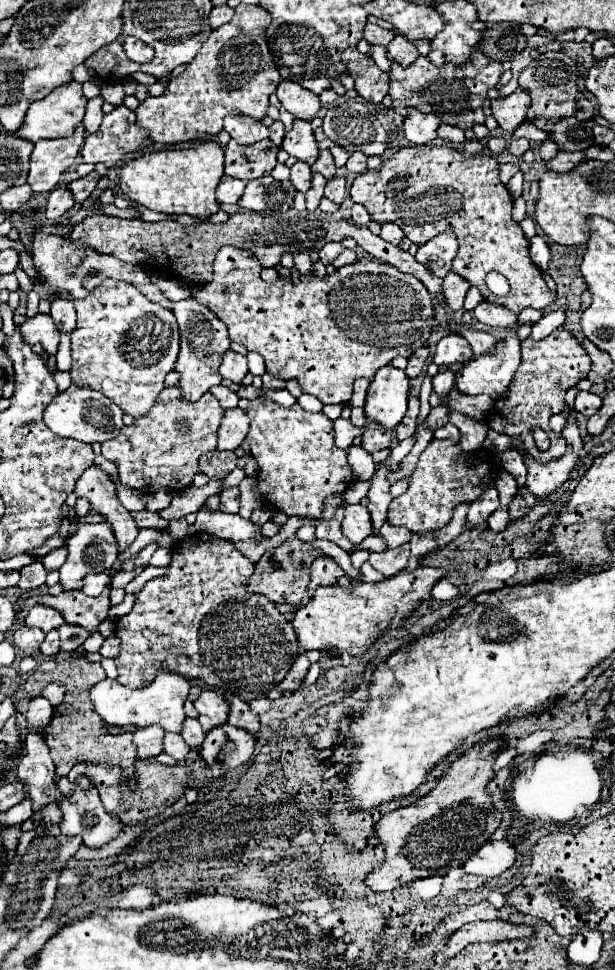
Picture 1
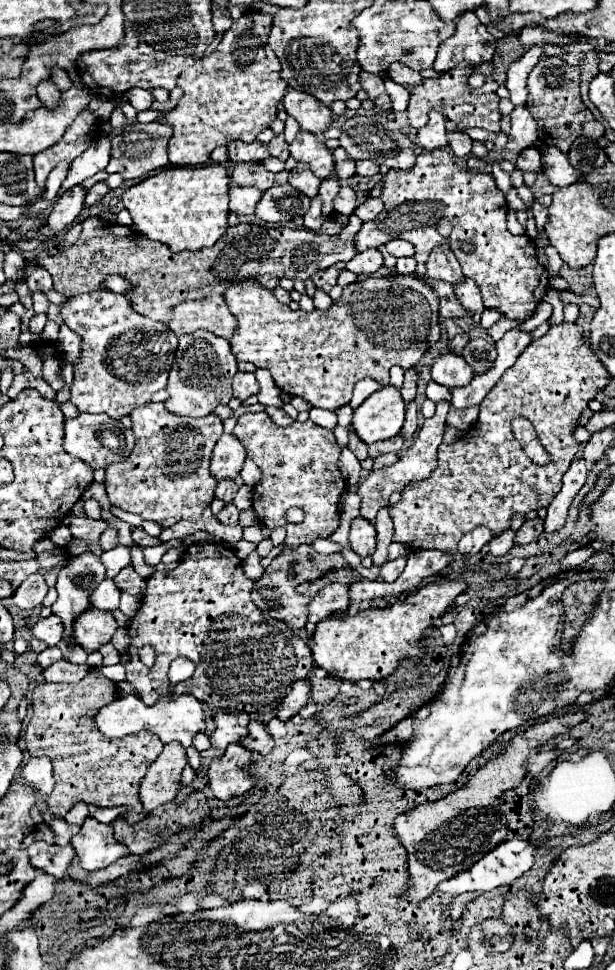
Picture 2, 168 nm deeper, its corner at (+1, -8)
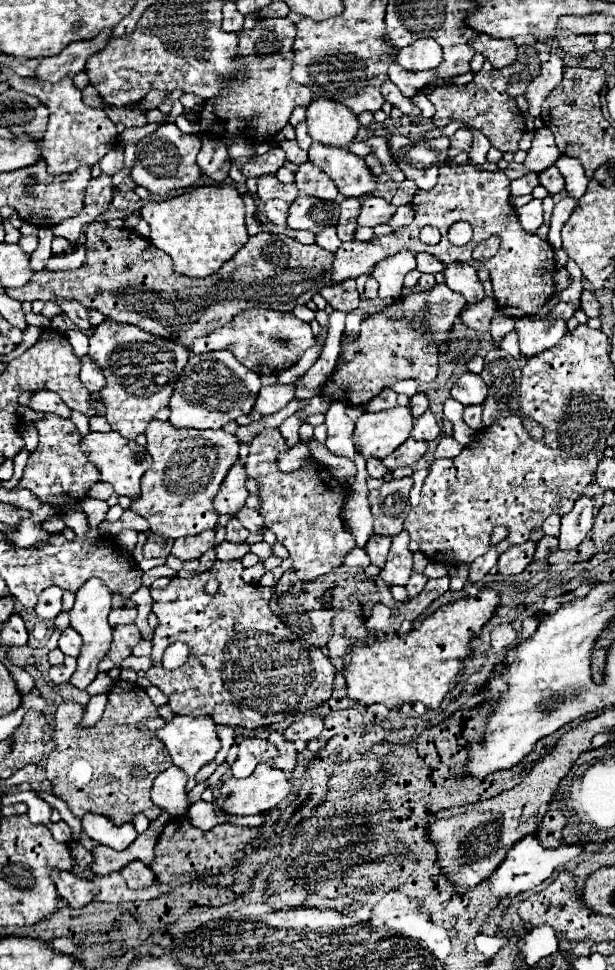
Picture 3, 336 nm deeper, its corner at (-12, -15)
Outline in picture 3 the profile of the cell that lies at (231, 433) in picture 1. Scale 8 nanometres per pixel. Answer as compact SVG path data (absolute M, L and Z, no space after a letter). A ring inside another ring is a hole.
M241 462L233 464L233 468L229 470L229 474L225 476L215 500L213 500L213 506L217 508L219 514L235 514L237 508L241 508L249 496L247 492L247 470L243 468Z

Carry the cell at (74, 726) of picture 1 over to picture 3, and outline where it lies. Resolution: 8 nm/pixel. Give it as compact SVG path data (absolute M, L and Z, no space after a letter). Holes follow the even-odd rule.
M115 680L105 712L95 726L83 726L81 714L73 712L85 712L85 706L63 702L55 712L51 740L57 746L45 760L53 794L65 800L77 818L95 812L109 816L115 824L125 824L131 822L137 812L143 812L149 820L155 820L161 810L151 802L149 790L157 774L167 770L173 762L161 740L153 740L141 732L141 728L159 728L165 724L147 692L133 682Z

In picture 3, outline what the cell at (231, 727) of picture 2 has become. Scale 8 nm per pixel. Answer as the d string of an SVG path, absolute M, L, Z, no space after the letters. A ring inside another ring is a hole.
M243 738L239 742L239 754L237 760L231 764L231 774L235 778L249 776L257 764L271 762L271 758L277 756L275 746L269 740L263 738Z

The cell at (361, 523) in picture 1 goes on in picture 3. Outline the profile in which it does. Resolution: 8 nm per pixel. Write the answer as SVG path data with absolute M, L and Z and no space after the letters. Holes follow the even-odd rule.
M371 534L369 542L365 544L365 552L369 554L371 564L383 568L385 560L387 560L389 546L391 546L391 538L385 538L385 536L379 536L379 534Z

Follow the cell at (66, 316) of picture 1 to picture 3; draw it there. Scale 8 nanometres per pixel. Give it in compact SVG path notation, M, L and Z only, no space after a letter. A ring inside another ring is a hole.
M89 356L81 358L81 382L85 384L85 388L89 392L99 392L99 388L105 386L105 378L103 378L101 370Z

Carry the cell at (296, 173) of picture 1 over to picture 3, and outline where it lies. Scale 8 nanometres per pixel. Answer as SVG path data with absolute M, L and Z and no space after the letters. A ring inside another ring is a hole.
M305 162L299 166L299 170L295 172L295 184L299 188L301 194L307 196L315 196L321 200L335 200L337 198L337 186L333 184L333 180L315 164Z

